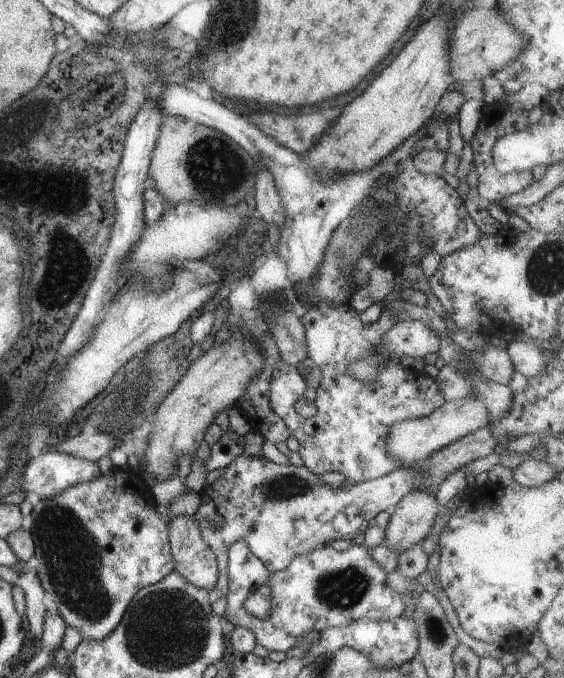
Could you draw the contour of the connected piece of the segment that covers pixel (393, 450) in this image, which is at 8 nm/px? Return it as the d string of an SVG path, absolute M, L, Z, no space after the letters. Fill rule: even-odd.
M478 396L446 401L424 418L403 420L392 425L388 429L387 449L395 459L401 462L401 466L408 467L423 461L443 446L451 445L463 439L468 433L473 433L488 424L490 424L488 409Z

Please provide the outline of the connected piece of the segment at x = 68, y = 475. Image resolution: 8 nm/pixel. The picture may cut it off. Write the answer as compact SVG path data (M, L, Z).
M49 451L28 460L21 478L21 489L34 500L43 499L100 474L96 461Z

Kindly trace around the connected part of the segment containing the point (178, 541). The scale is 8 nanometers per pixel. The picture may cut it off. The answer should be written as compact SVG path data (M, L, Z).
M195 516L176 517L167 525L173 570L194 586L212 591L219 577L218 563L214 551L201 537Z

